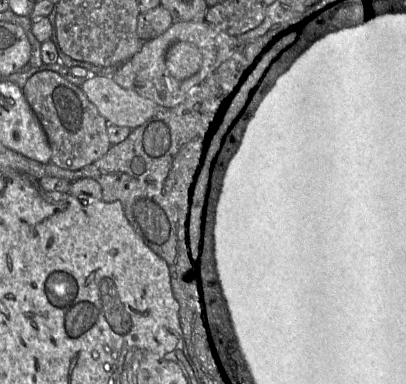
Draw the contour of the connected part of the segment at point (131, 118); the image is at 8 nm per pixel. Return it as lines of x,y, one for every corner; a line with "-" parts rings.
94,75
83,82
81,89
98,112
116,126
137,128
158,111
156,102
124,89
110,77

